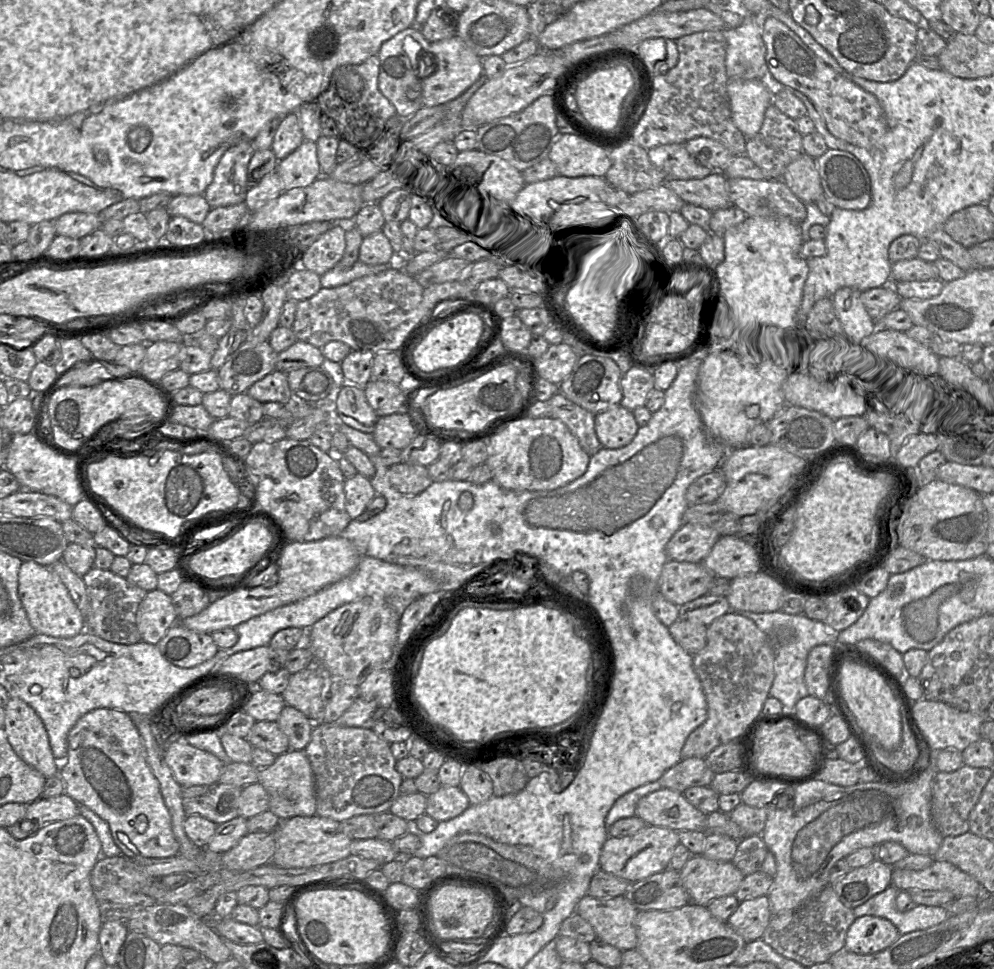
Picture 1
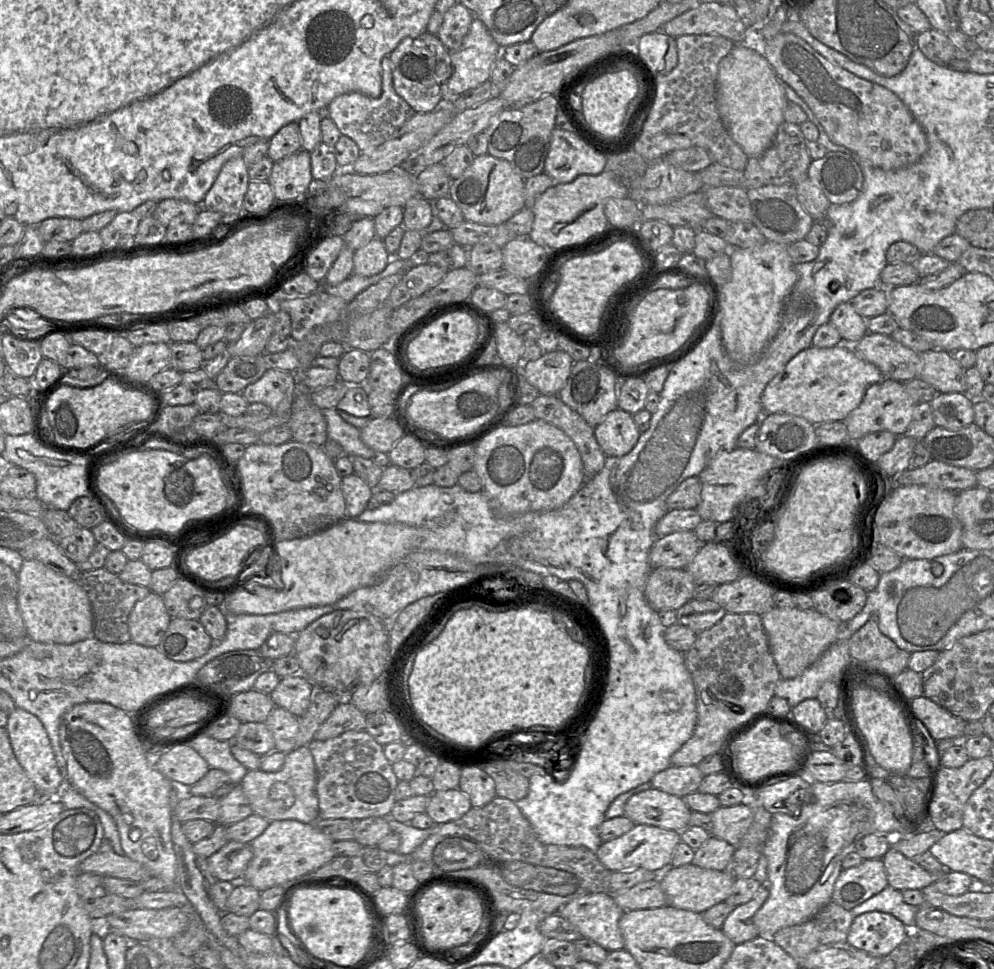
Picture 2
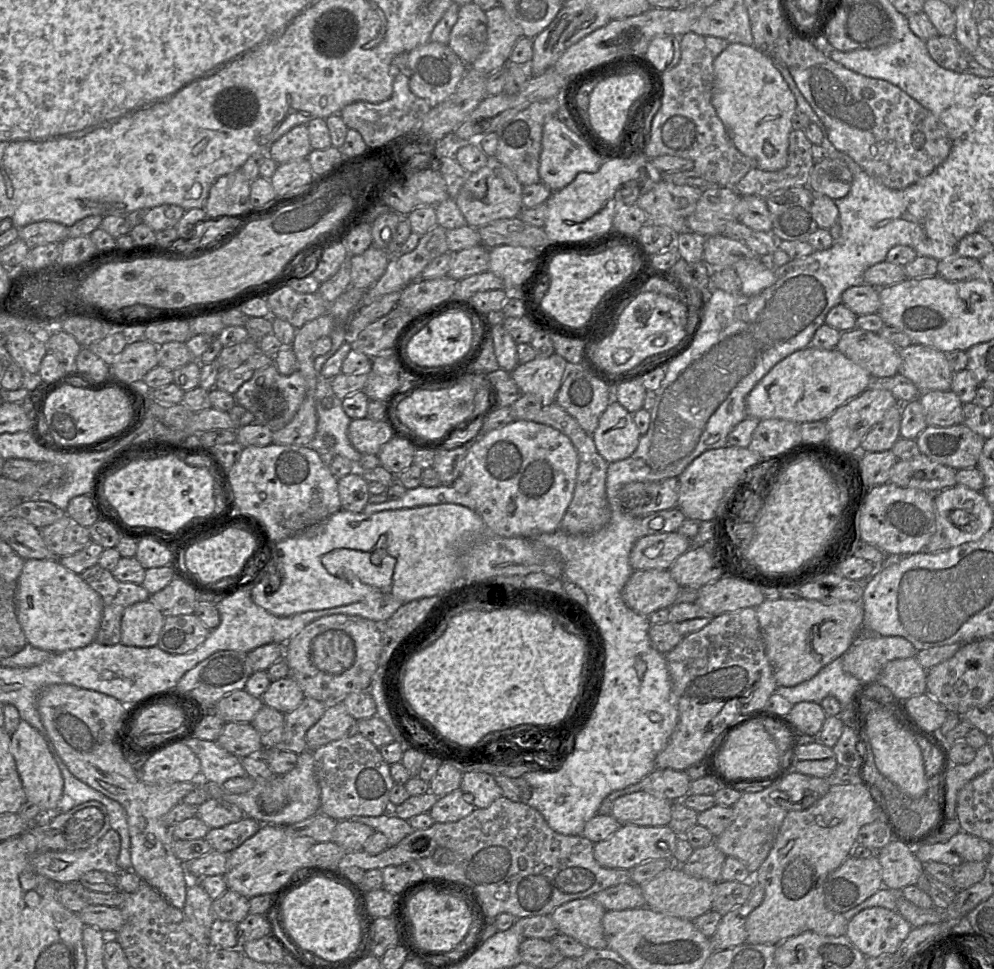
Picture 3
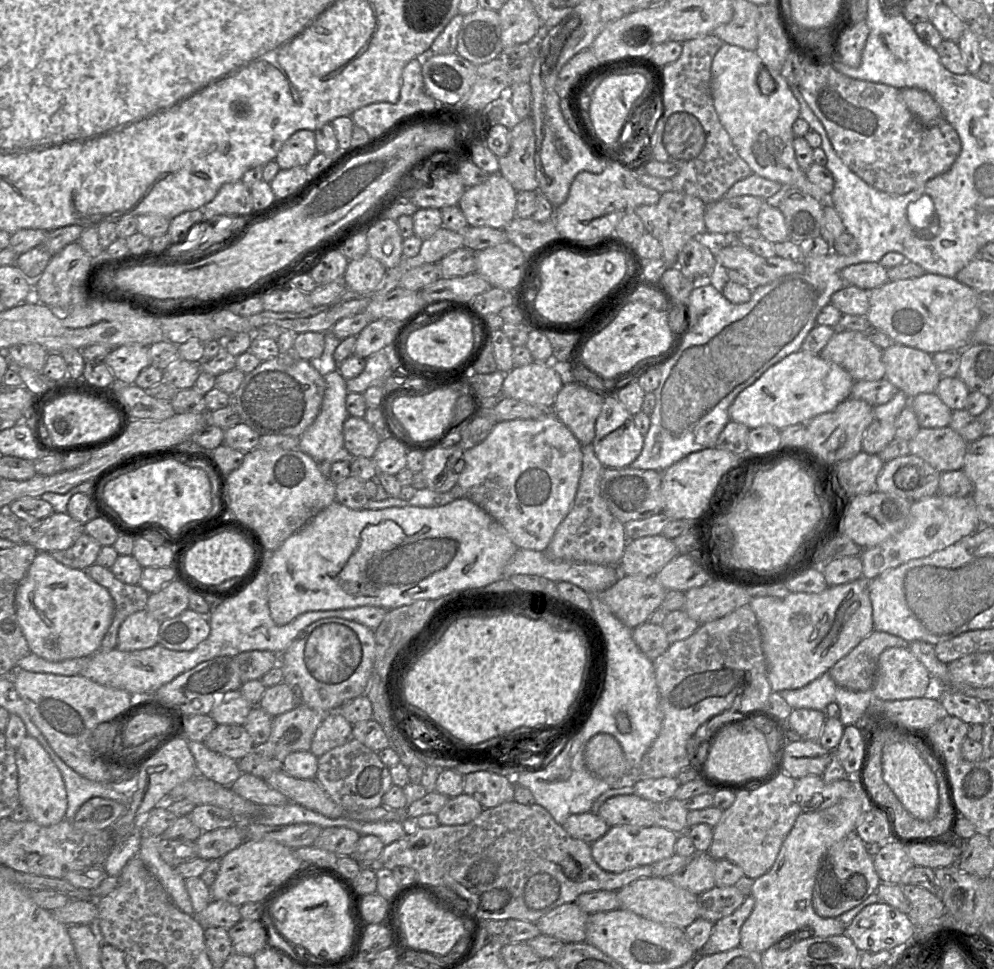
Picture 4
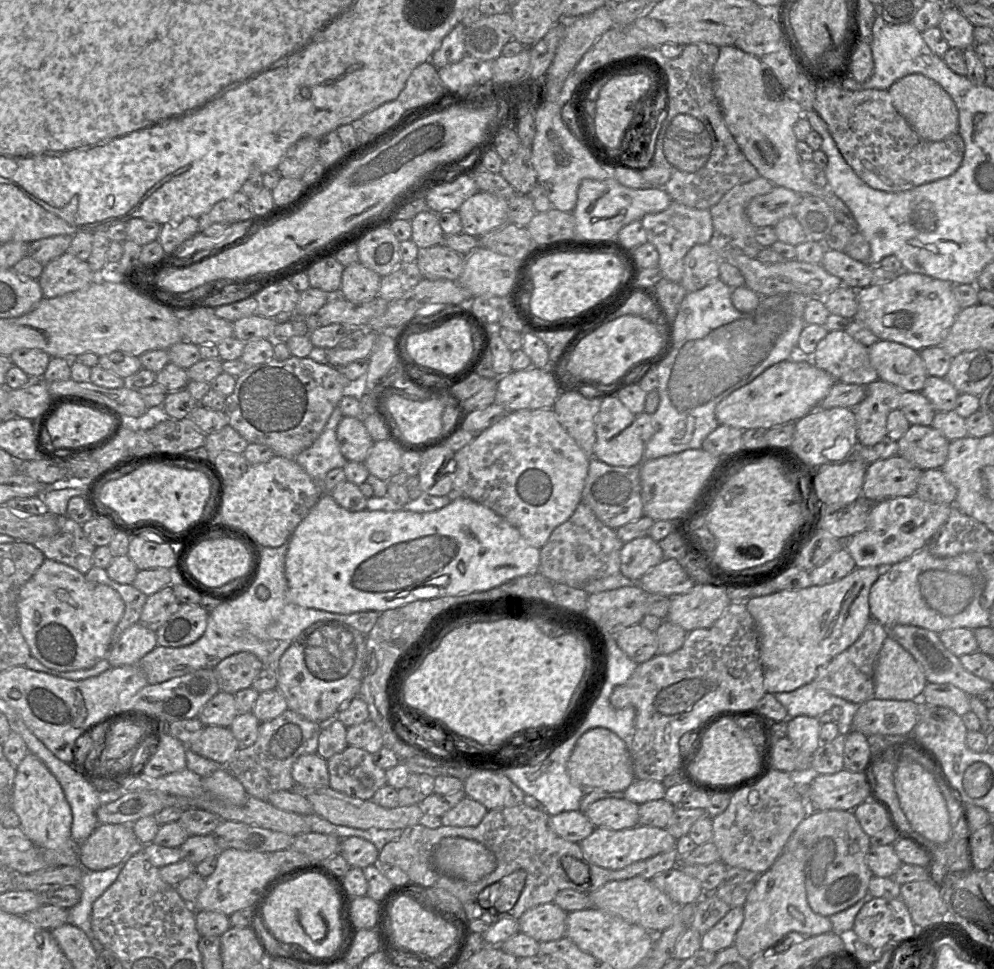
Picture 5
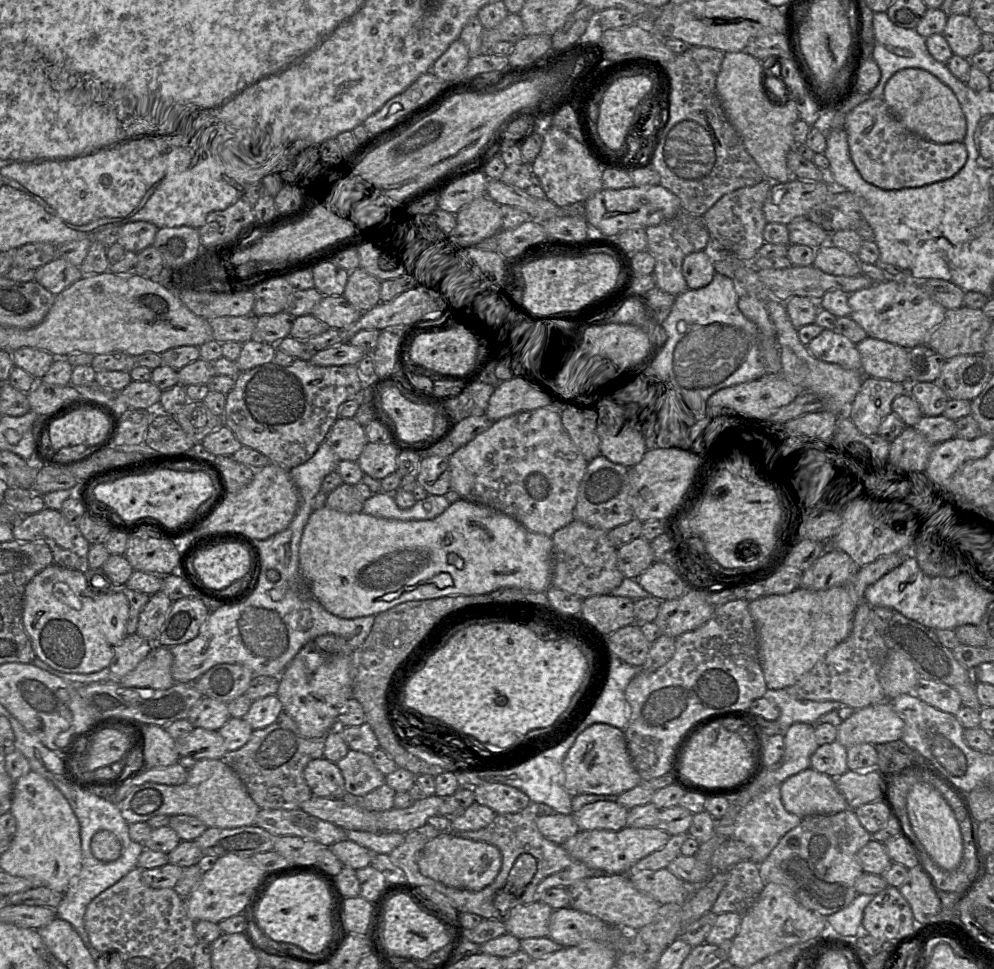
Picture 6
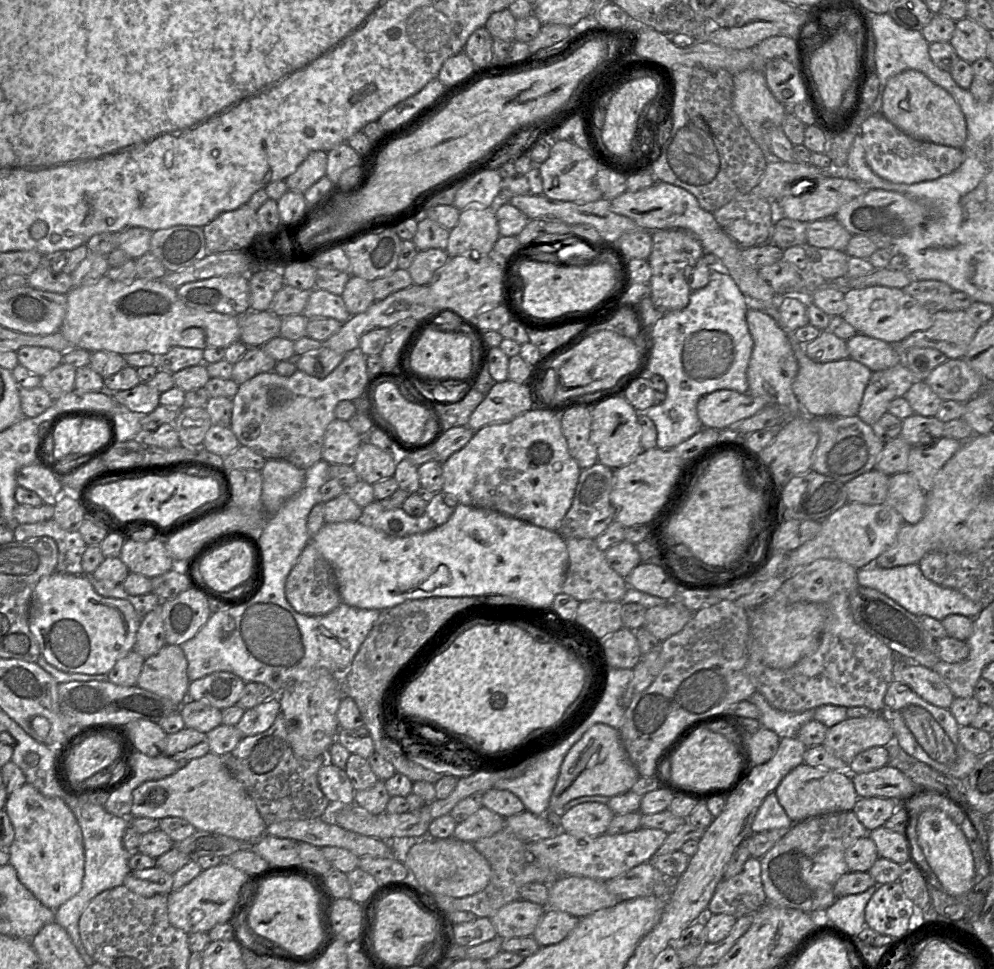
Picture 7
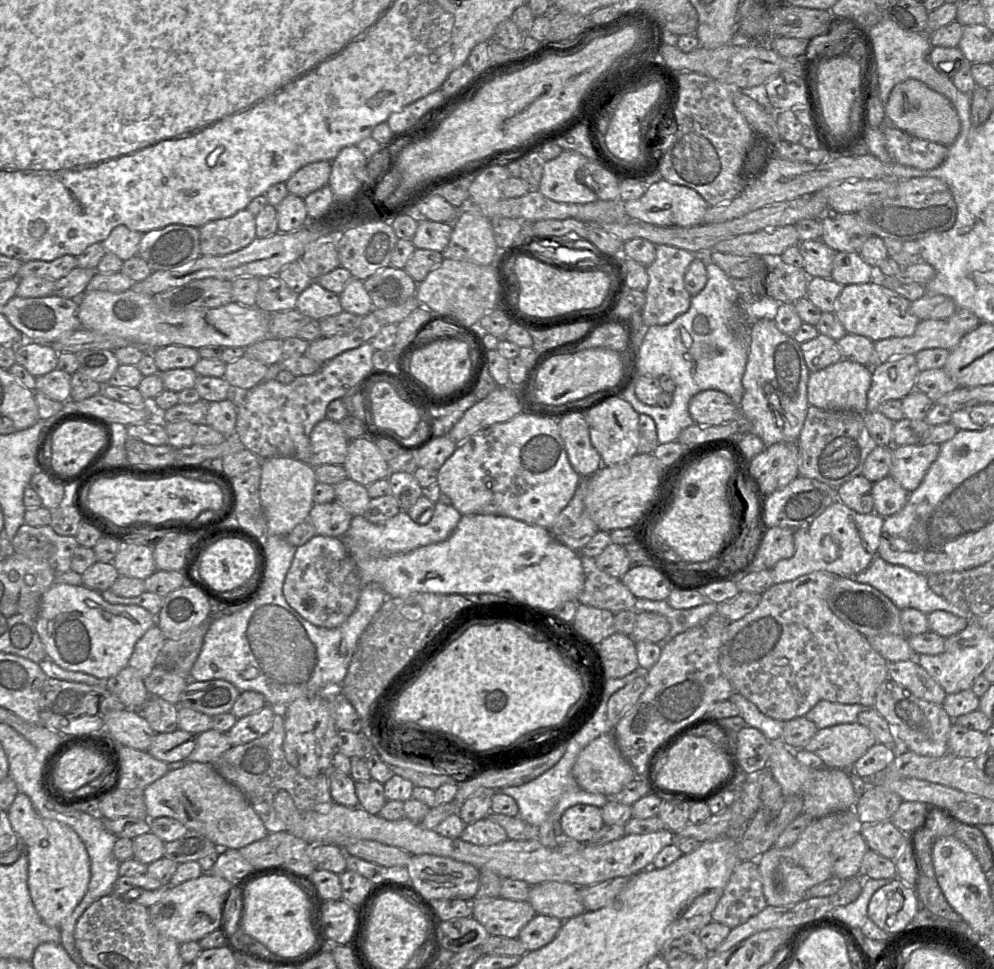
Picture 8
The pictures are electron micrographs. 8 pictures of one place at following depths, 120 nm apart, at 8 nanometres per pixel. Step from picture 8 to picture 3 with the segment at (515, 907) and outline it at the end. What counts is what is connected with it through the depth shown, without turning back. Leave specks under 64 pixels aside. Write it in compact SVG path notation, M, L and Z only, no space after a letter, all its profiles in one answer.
M594 897L579 898L555 908L550 917L559 934L568 935L586 947L604 949L602 918L606 909Z

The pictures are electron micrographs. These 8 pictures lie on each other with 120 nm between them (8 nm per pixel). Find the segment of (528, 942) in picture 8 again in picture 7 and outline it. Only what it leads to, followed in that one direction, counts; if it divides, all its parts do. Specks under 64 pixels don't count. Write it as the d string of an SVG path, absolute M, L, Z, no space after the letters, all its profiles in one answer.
M548 908L537 925L533 938L541 947L557 944L576 928L580 919L567 912Z

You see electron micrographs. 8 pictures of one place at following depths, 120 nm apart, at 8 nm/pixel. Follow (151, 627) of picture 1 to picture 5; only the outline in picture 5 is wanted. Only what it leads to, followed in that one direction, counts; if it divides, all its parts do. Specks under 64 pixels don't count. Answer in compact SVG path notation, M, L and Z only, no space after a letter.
M138 622L122 633L110 648L107 659L111 667L137 664L157 645L156 631Z

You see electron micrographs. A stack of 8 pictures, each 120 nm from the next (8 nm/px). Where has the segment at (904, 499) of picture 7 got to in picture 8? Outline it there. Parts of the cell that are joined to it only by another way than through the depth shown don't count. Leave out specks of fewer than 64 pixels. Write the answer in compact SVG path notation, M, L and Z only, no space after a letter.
M886 476L872 486L874 513L887 517L899 512L906 504L907 492L894 478Z

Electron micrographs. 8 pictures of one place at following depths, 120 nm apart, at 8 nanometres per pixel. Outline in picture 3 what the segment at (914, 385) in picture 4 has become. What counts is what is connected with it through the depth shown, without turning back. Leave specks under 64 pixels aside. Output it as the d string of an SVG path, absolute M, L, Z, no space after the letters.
M917 343L899 349L899 353L899 373L911 380L921 393L951 389L955 372L945 353Z

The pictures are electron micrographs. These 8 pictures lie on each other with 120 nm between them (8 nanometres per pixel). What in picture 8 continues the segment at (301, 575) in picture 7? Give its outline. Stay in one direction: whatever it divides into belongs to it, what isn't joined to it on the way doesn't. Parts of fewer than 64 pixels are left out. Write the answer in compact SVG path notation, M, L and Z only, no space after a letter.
M316 535L297 547L283 585L287 603L310 623L335 628L356 609L362 581L357 565L340 537Z

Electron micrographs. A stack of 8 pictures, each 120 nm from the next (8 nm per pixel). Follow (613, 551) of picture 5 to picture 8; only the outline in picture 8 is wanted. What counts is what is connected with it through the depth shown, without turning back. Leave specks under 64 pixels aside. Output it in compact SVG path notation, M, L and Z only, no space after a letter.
M581 556L585 583L576 599L577 603L609 610L614 614L622 610L634 610L637 598L623 584L621 578L600 570L595 558Z

